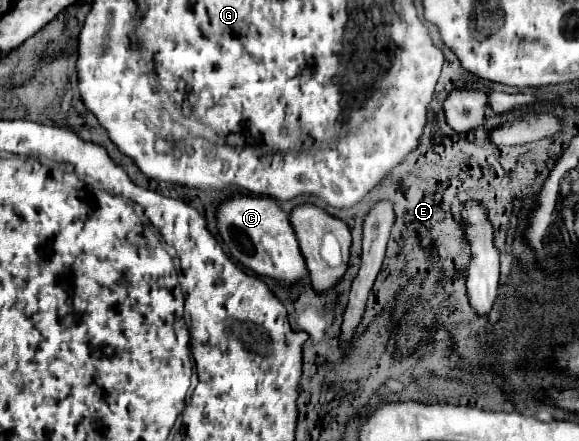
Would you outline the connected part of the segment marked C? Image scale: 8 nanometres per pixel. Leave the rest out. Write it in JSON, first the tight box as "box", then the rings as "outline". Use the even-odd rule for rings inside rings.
{"box":[215,194,307,282],"outline":[[[233,194],[231,198],[223,200],[217,206],[215,218],[217,218],[219,236],[223,238],[231,256],[251,272],[287,282],[297,282],[303,276],[307,276],[307,266],[299,252],[299,244],[293,234],[291,222],[275,200]]]}

